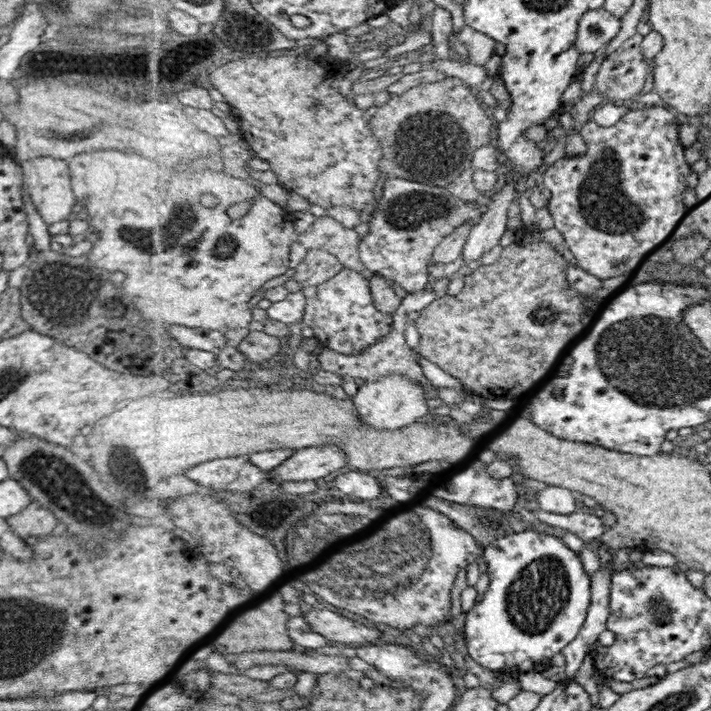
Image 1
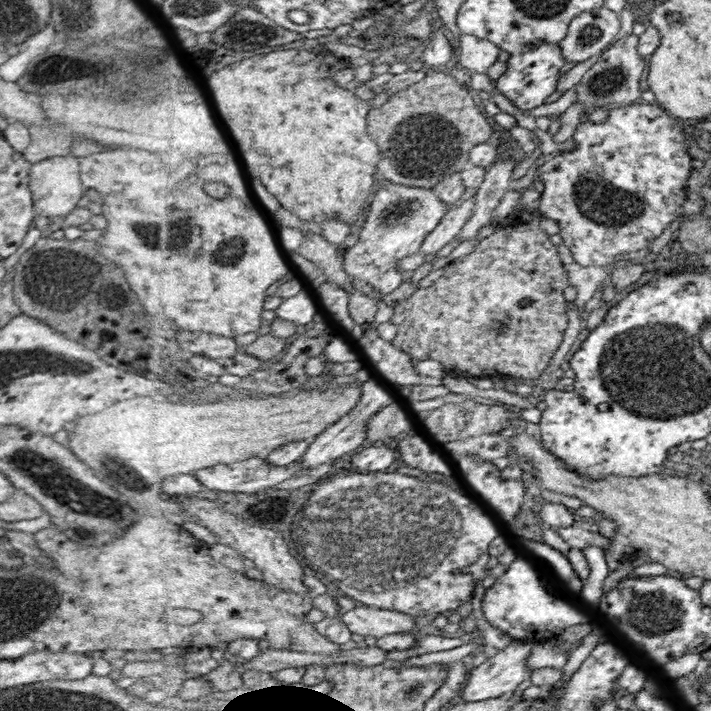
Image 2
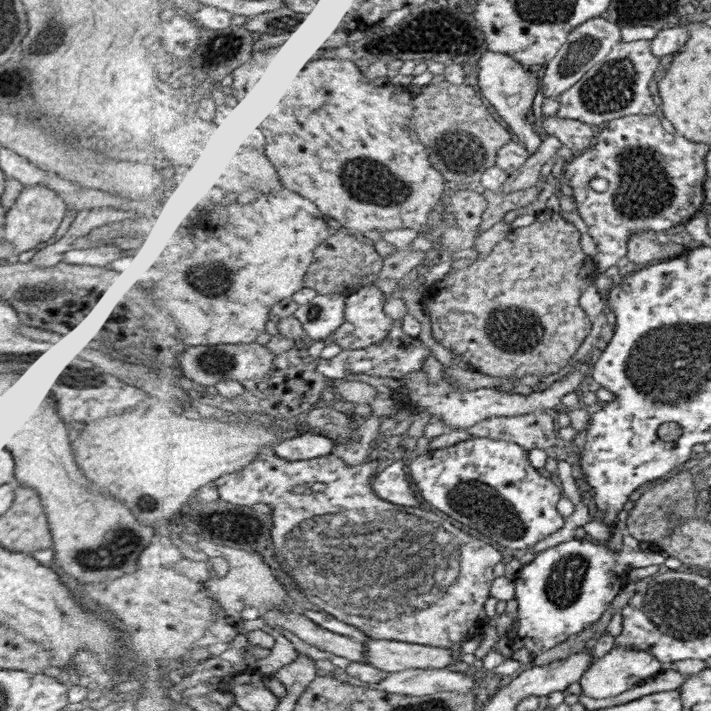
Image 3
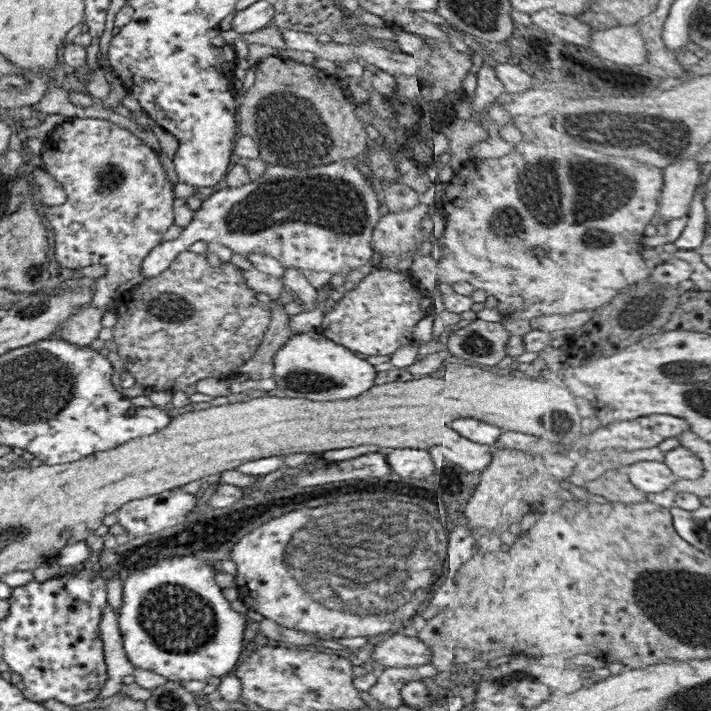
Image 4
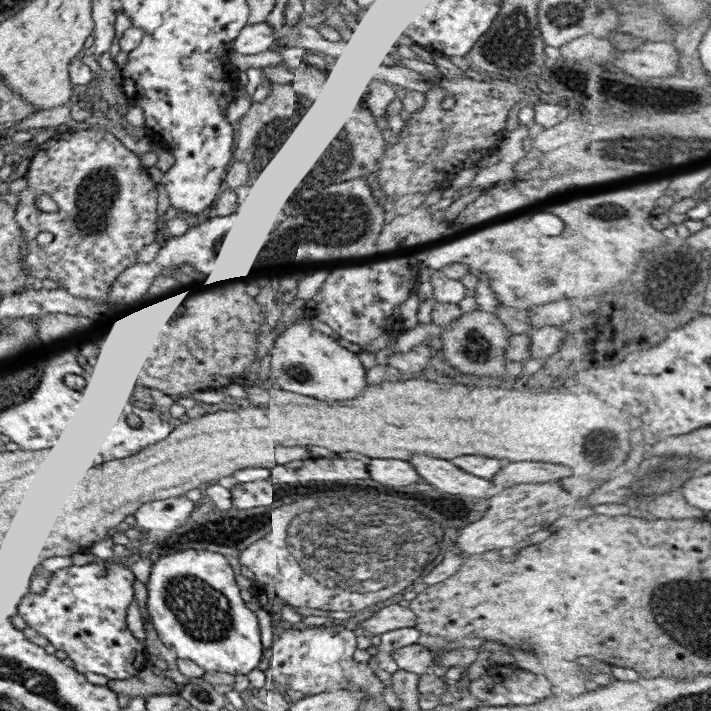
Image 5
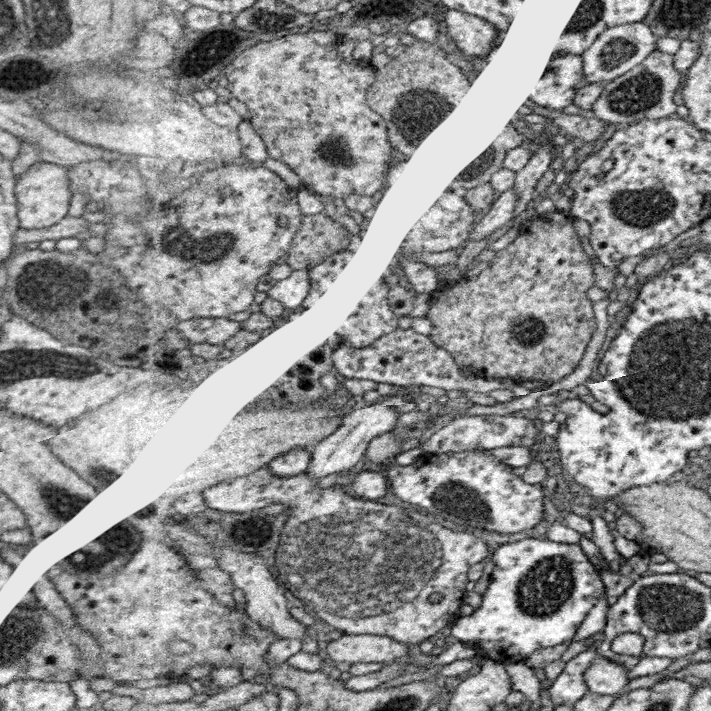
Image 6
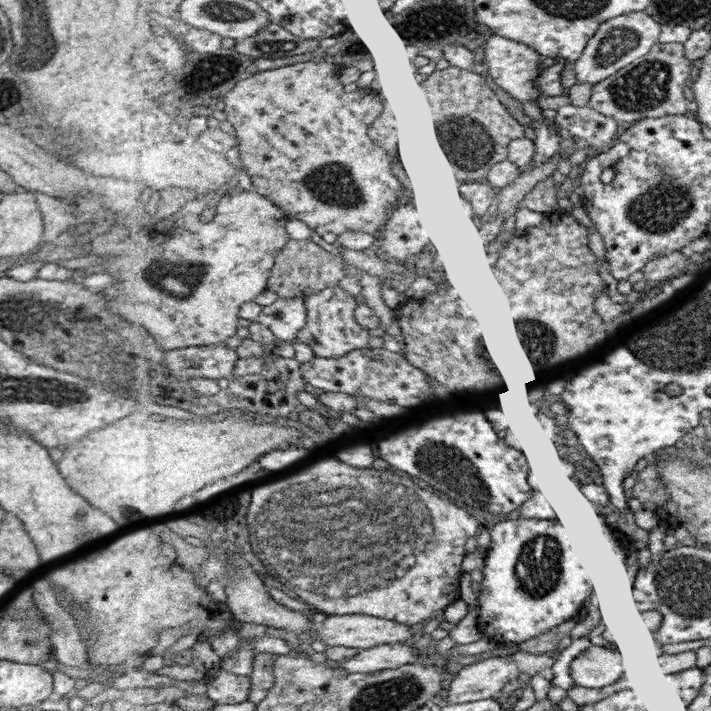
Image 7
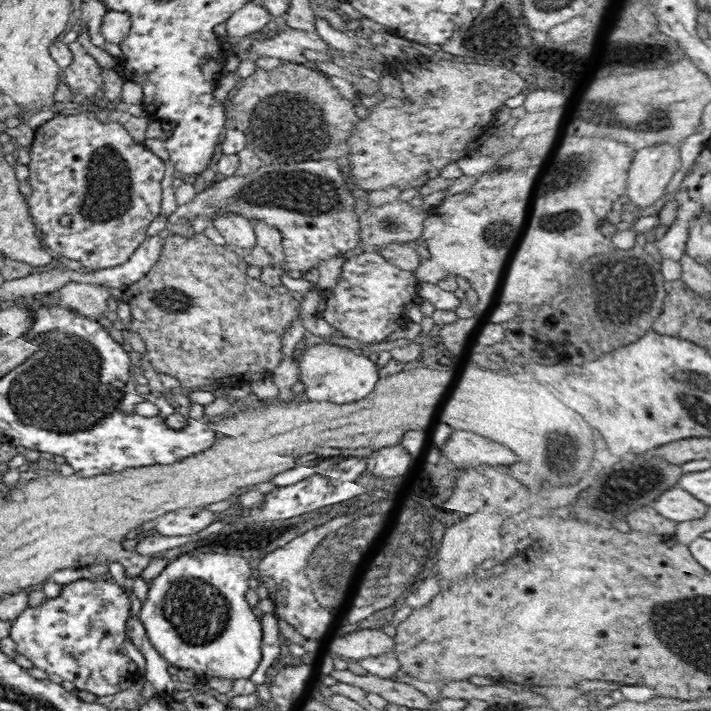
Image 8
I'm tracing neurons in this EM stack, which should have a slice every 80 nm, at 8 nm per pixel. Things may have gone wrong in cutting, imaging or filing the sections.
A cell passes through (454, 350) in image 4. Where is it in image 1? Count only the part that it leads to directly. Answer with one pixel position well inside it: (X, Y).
(258, 346)

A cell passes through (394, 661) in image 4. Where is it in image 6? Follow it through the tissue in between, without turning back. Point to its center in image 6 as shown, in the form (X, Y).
(358, 649)

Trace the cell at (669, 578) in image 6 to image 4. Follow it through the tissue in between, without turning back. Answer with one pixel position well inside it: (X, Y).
(52, 638)

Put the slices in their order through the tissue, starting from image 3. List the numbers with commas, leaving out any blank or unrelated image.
3, 7, 6, 2, 1, 8, 5, 4

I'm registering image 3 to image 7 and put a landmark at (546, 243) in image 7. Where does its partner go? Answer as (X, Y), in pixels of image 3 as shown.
(534, 241)

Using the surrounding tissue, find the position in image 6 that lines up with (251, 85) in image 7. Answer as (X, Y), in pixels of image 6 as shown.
(258, 59)

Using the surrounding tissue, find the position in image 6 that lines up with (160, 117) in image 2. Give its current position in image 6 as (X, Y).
(144, 123)

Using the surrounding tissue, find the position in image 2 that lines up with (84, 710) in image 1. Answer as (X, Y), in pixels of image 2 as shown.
(89, 673)

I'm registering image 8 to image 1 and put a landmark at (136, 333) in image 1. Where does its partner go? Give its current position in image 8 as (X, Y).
(550, 320)

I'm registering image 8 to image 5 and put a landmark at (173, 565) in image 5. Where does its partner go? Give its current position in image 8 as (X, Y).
(186, 573)

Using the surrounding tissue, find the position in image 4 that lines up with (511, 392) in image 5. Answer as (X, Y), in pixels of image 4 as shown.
(498, 374)

